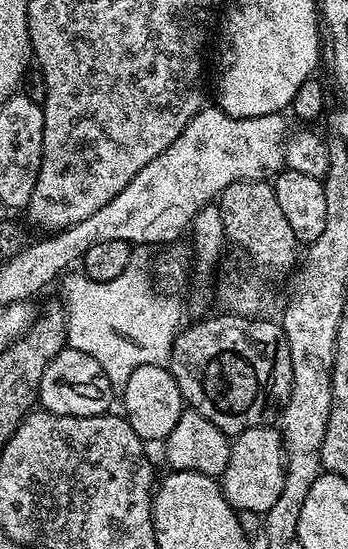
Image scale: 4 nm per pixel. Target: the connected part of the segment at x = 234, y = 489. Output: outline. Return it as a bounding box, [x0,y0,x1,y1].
[219,425,284,516]

